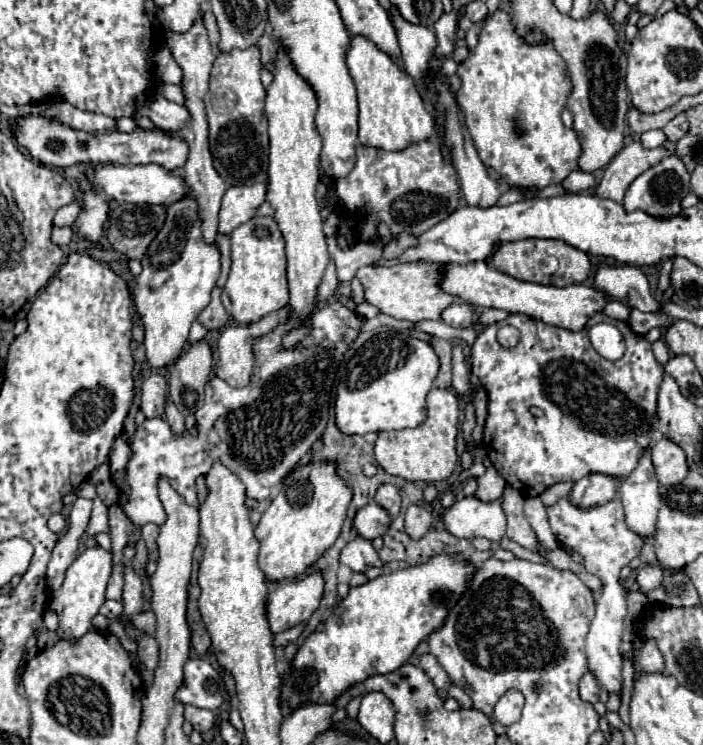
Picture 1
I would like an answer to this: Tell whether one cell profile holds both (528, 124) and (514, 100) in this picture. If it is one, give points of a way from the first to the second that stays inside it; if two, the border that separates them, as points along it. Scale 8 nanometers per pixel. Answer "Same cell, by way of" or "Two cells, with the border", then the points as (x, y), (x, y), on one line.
Same cell, by way of (512, 114)

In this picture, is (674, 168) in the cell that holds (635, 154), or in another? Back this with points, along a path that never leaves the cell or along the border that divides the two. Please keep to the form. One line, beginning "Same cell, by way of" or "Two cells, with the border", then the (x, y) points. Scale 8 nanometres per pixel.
Two cells, with the border (623, 203), (625, 192), (627, 192), (637, 176), (646, 172), (649, 168), (657, 166), (665, 158), (673, 156)

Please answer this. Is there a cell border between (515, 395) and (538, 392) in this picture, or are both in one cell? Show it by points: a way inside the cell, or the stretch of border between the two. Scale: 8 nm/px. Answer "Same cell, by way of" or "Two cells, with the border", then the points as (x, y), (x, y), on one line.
Same cell, by way of (520, 393)

